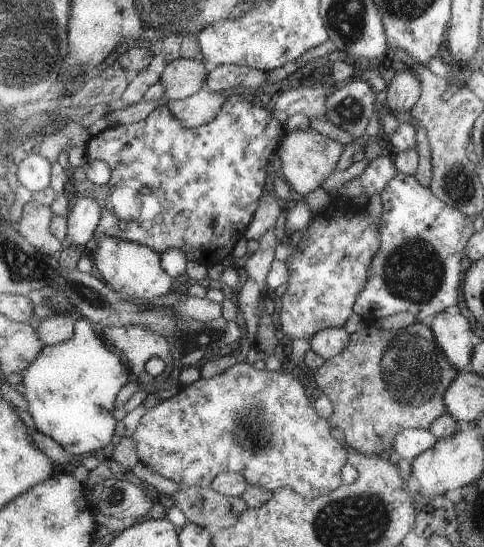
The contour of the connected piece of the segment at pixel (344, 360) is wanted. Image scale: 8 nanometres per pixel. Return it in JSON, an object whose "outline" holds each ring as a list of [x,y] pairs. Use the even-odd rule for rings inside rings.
{"outline":[[[417,322],[395,332],[378,324],[366,324],[365,328],[351,334],[351,342],[341,354],[327,360],[315,371],[314,378],[318,391],[324,393],[333,405],[333,412],[326,421],[344,431],[348,448],[364,455],[386,456],[393,450],[396,436],[402,430],[430,430],[434,421],[447,412],[445,393],[459,374],[438,345],[433,328]]]}

